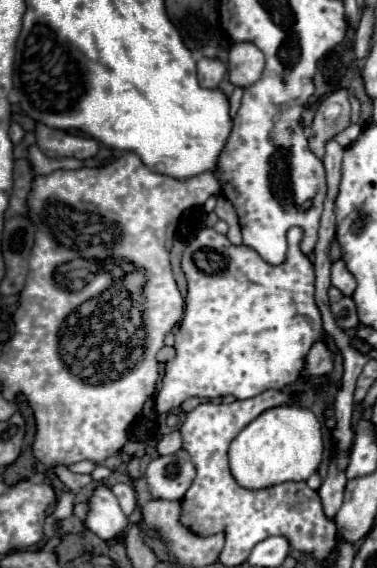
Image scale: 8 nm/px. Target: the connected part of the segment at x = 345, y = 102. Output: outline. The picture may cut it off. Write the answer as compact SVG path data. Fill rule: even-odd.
M339 89L331 93L317 109L315 121L311 125L311 137L309 137L309 149L323 159L325 145L335 139L347 125L349 125L349 93Z

